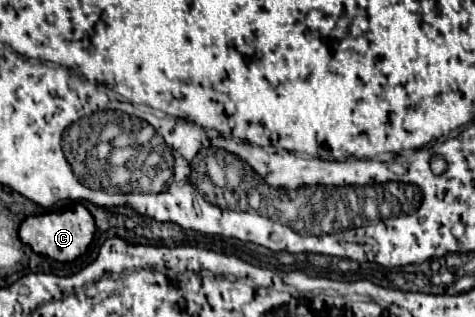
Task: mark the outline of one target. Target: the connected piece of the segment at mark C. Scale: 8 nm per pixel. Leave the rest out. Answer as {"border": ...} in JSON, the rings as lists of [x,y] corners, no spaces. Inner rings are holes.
{"border":[[[75,204],[67,210],[53,210],[47,214],[29,216],[29,218],[25,218],[25,222],[19,228],[19,238],[27,246],[31,246],[33,252],[49,256],[59,262],[71,262],[77,256],[81,256],[87,250],[87,246],[91,244],[93,234],[95,234],[95,220],[83,204]]]}

